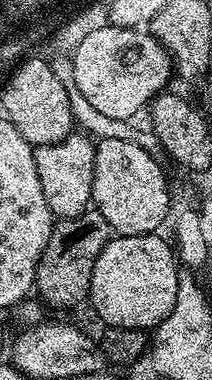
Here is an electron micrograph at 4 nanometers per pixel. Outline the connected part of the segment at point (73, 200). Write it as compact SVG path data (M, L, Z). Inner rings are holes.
M74 131L59 143L38 145L33 150L35 171L39 171L39 187L43 187L43 199L47 199L47 207L54 218L64 219L83 215L89 208L93 199L93 180L95 179L95 145L84 132Z

